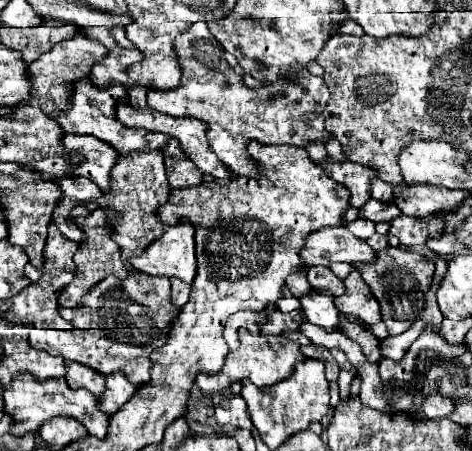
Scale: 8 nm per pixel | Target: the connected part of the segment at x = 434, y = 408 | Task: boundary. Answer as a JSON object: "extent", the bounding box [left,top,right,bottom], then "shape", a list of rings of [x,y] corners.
{"extent":[422,395,454,419],"shape":[[[430,395],[424,405],[422,405],[422,413],[428,419],[440,419],[440,417],[448,417],[454,413],[454,401],[444,397],[444,395]]]}

